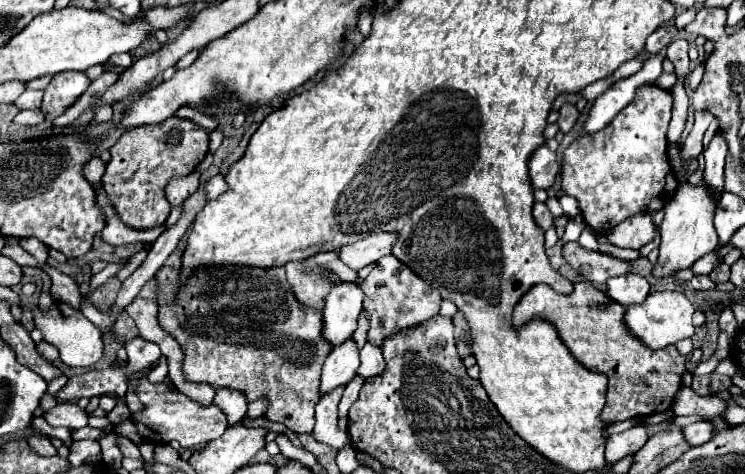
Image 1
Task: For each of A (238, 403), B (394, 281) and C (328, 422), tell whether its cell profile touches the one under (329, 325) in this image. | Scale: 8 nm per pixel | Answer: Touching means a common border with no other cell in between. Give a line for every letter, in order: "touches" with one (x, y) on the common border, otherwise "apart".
A: apart
B: touches (363, 292)
C: apart

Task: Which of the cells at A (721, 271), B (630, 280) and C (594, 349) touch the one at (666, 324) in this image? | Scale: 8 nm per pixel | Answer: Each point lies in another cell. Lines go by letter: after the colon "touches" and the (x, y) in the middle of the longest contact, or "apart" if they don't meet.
A: apart
B: touches (640, 302)
C: touches (639, 339)

